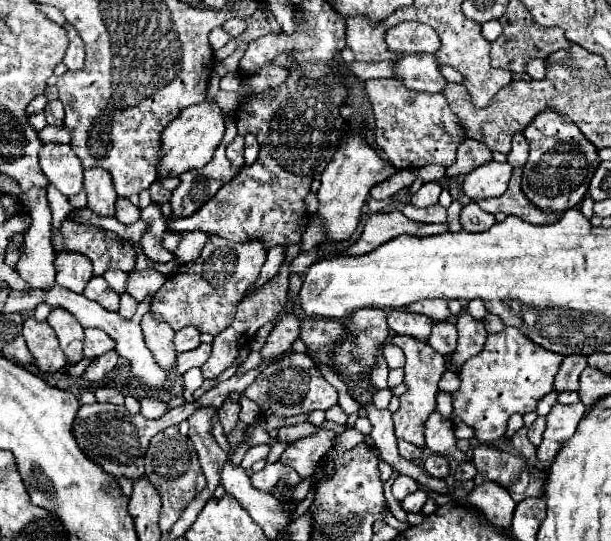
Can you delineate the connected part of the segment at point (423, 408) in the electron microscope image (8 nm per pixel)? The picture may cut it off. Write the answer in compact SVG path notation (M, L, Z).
M391 335L389 343L403 349L403 353L407 357L407 363L405 363L407 393L401 395L401 407L393 413L395 435L397 435L397 439L409 441L417 447L425 447L425 443L423 443L423 421L435 409L437 381L441 379L441 375L445 371L445 357L441 353L437 353L435 349L431 349L431 345L427 345L425 341L417 341L415 337L409 337L409 335Z

